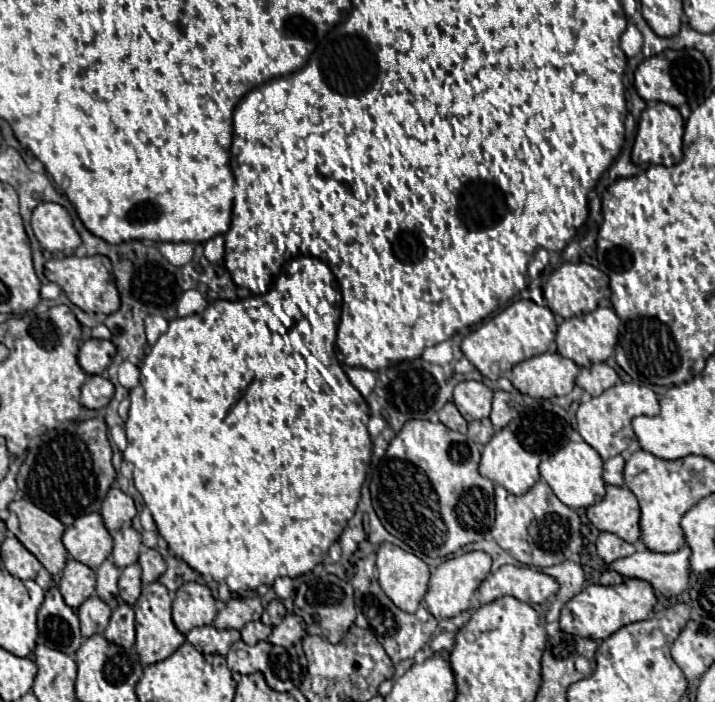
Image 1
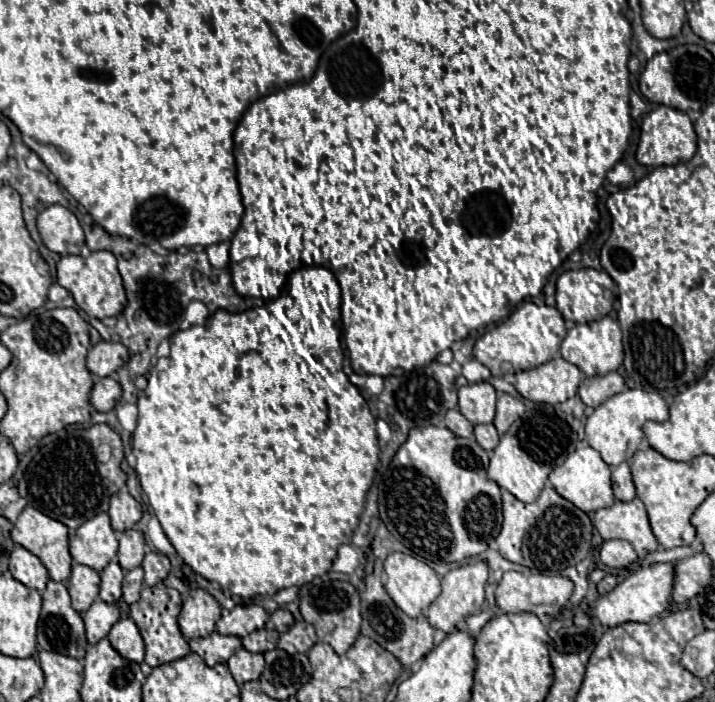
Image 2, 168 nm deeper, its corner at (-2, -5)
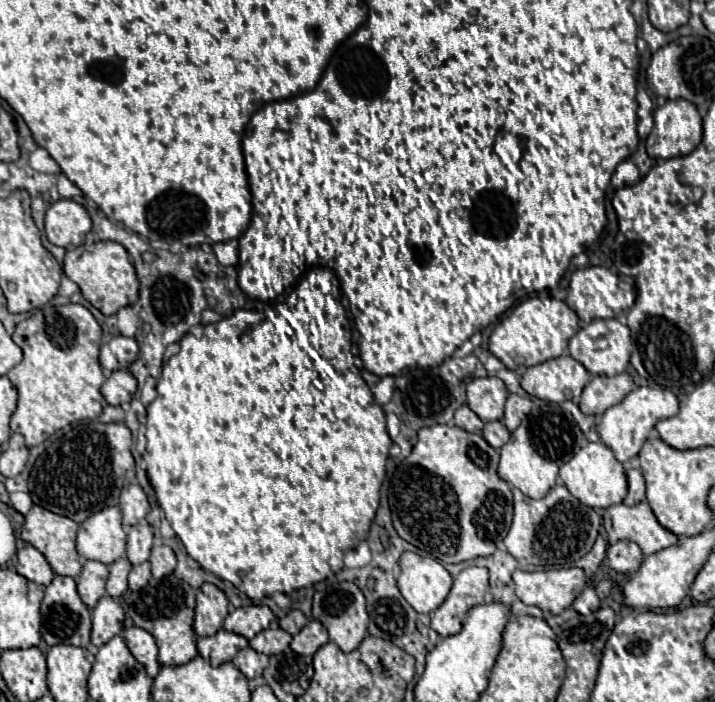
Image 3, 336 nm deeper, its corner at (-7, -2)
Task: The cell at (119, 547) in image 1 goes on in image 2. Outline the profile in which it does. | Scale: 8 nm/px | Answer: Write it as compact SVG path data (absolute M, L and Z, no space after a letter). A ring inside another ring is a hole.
M125 530L119 534L119 564L123 570L141 566L145 554L145 538L139 530Z

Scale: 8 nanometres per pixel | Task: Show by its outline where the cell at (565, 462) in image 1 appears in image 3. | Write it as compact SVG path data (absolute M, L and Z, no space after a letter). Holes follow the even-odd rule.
M588 443L586 447L574 452L572 459L560 467L560 479L568 491L588 507L606 509L610 505L622 503L628 491L622 463L616 461L614 453L604 443Z

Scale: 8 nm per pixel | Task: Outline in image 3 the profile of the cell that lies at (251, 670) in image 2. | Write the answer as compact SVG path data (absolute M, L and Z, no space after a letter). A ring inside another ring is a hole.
M246 647L238 653L238 657L234 657L232 661L248 679L256 679L262 675L262 671L268 665L268 657L256 653L252 647Z

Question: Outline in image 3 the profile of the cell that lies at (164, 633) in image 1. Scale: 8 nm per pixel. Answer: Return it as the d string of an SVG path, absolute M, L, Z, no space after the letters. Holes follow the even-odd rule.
M168 575L168 577L162 577L162 579L152 577L144 589L130 595L128 617L134 621L136 627L146 629L156 639L158 663L162 663L162 665L184 665L184 663L188 663L190 659L194 659L198 655L198 651L196 651L196 633L192 629L192 623L194 623L194 589L188 583L180 581L178 577L174 577L174 575Z

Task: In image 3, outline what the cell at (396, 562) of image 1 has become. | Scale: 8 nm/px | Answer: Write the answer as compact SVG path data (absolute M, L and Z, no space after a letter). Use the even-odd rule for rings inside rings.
M406 551L398 563L398 589L414 611L430 613L442 605L452 587L452 577L434 557L422 557Z

